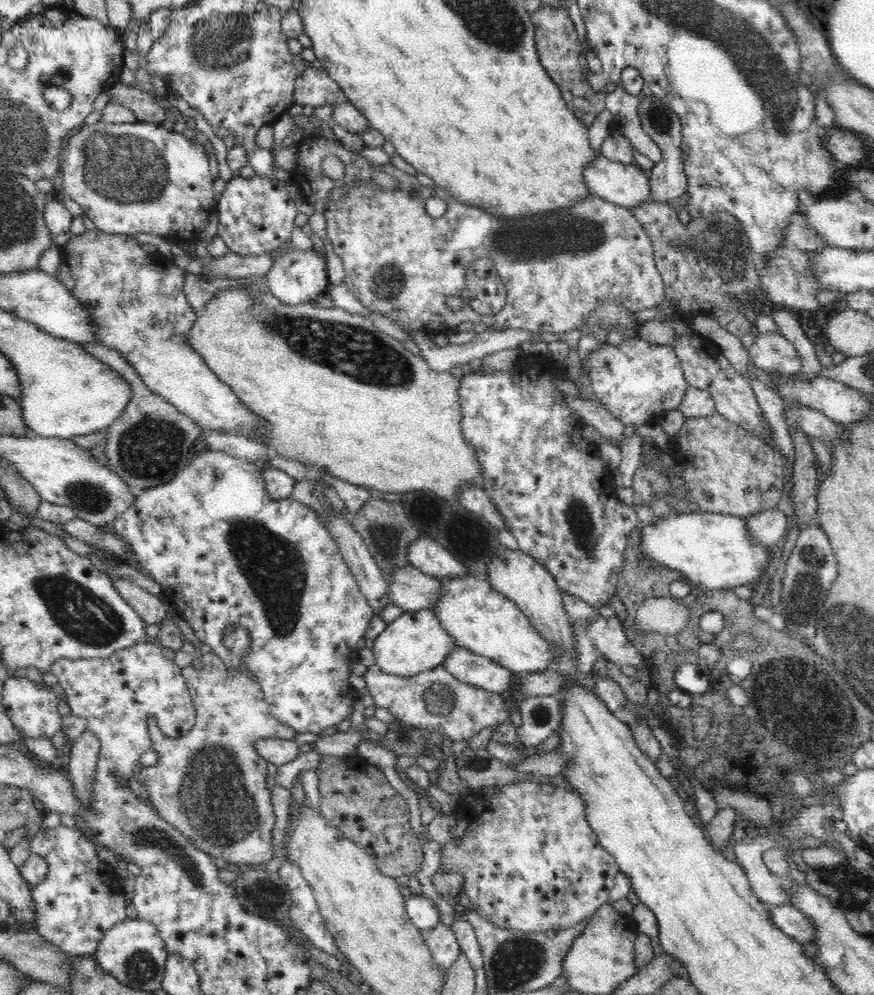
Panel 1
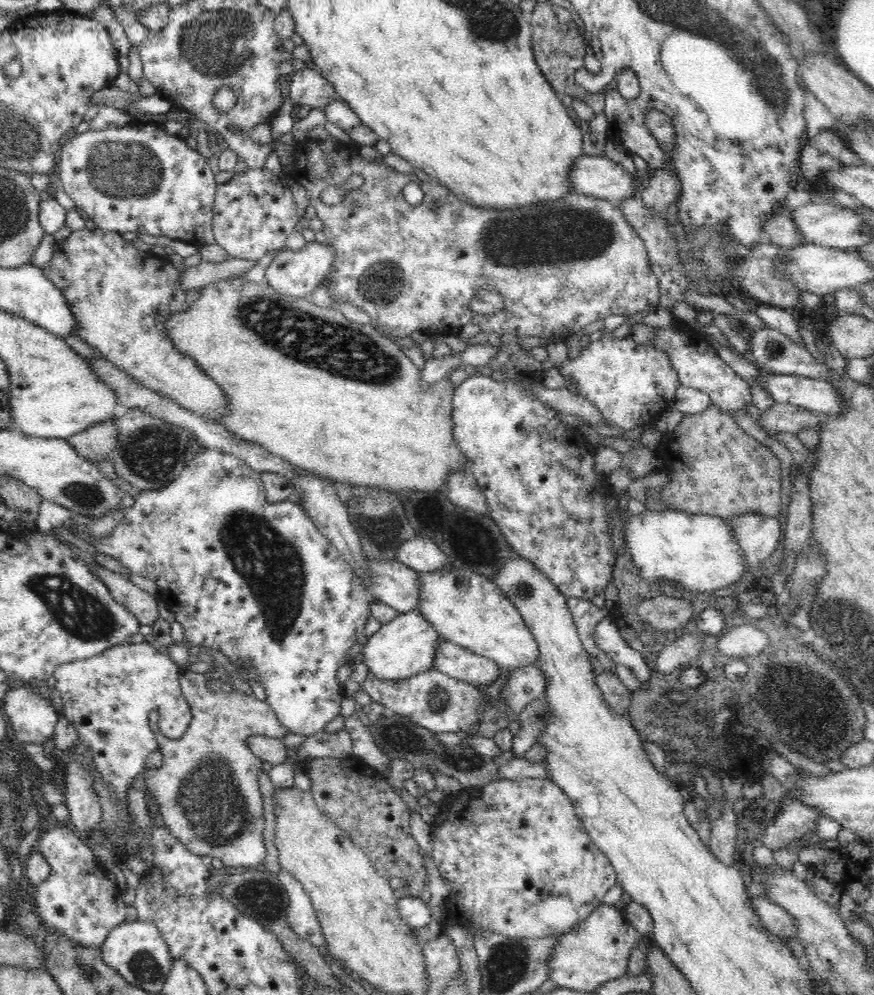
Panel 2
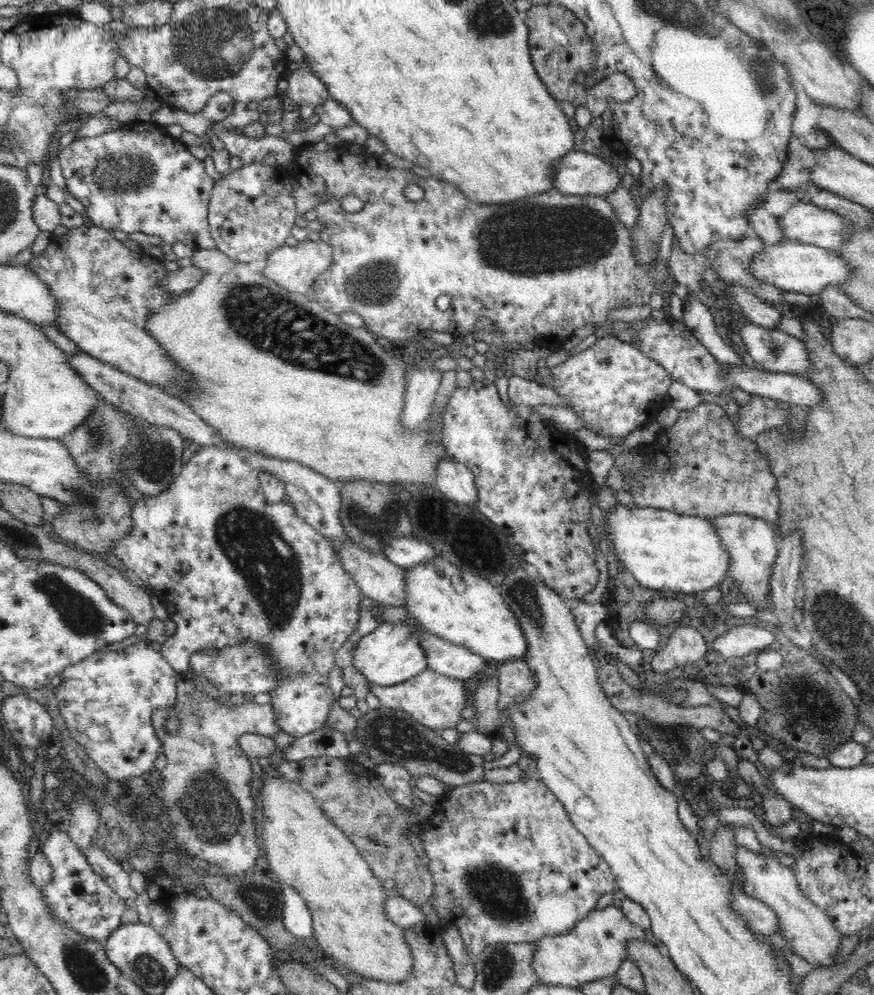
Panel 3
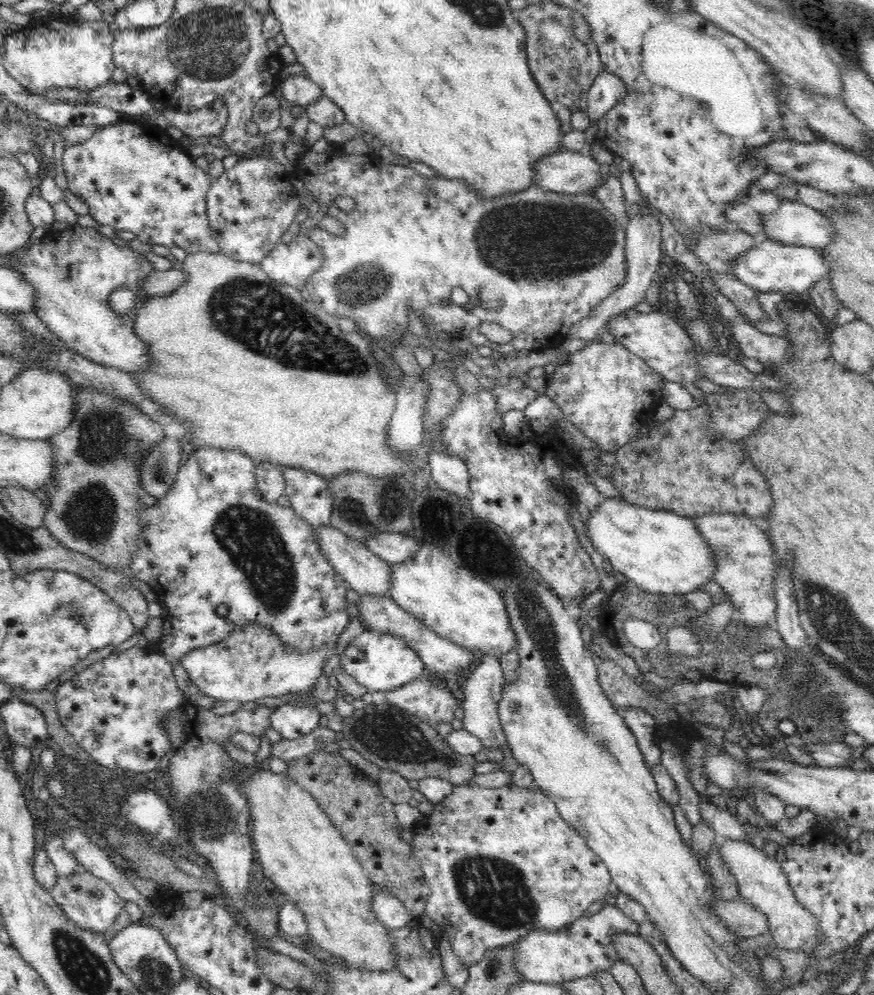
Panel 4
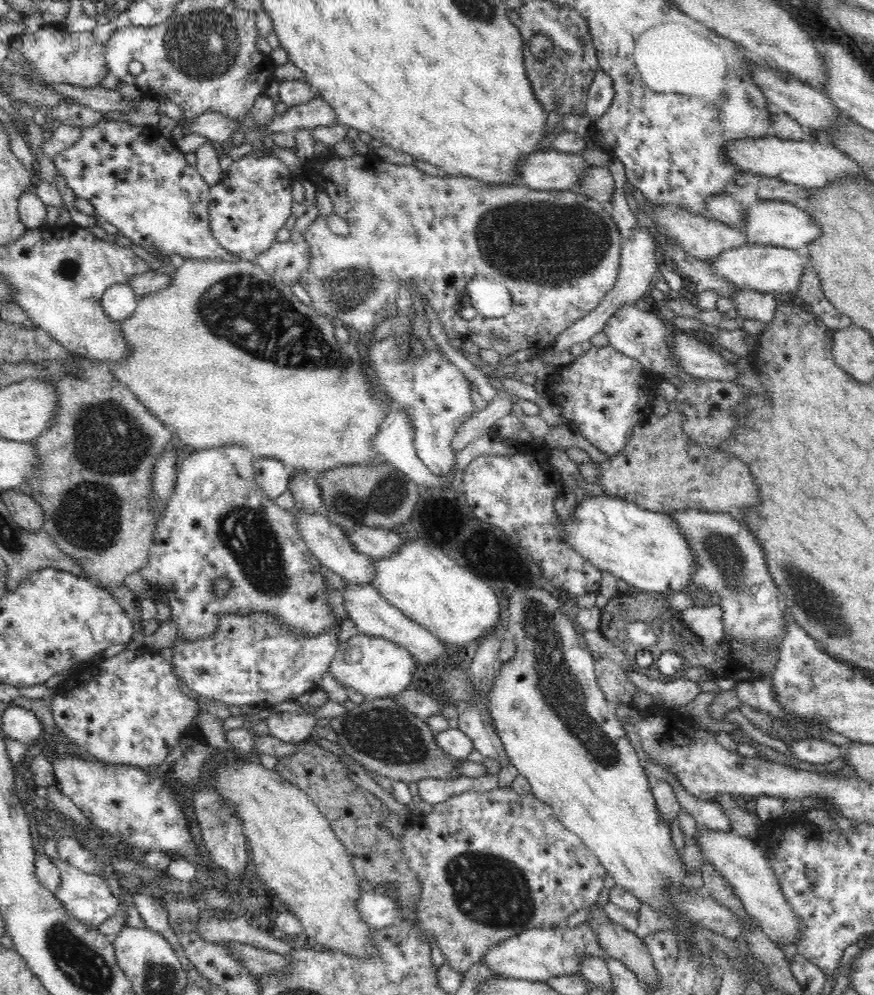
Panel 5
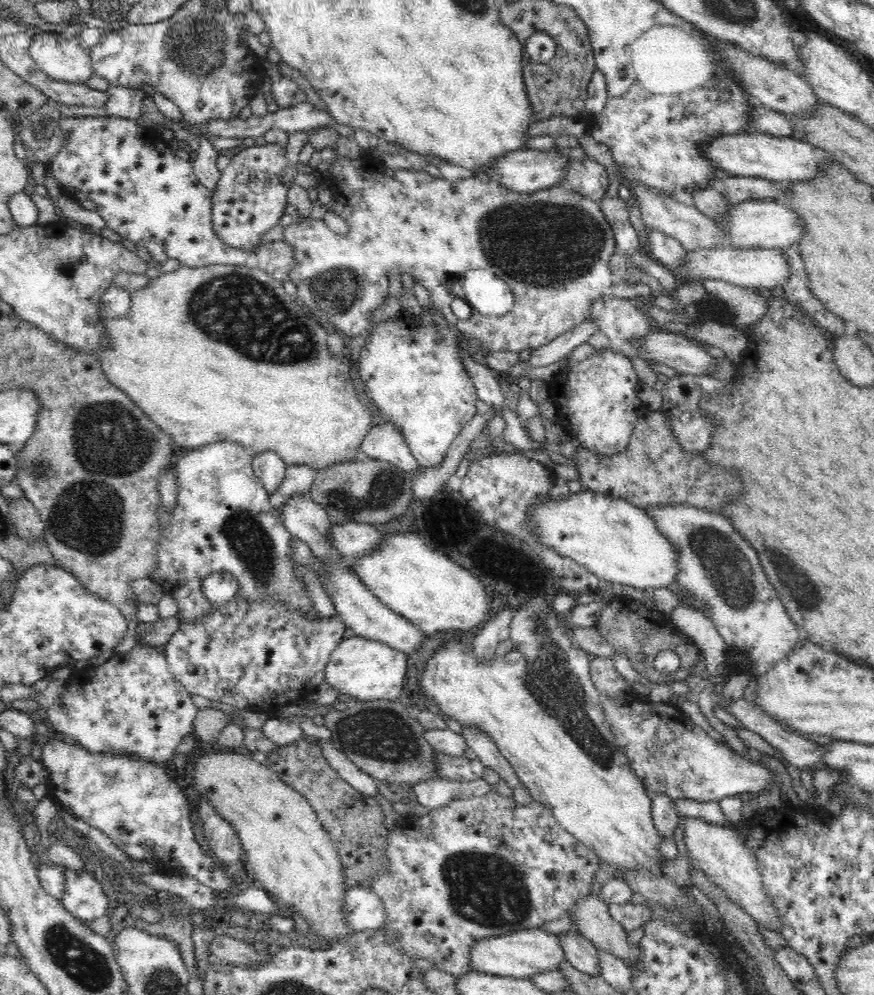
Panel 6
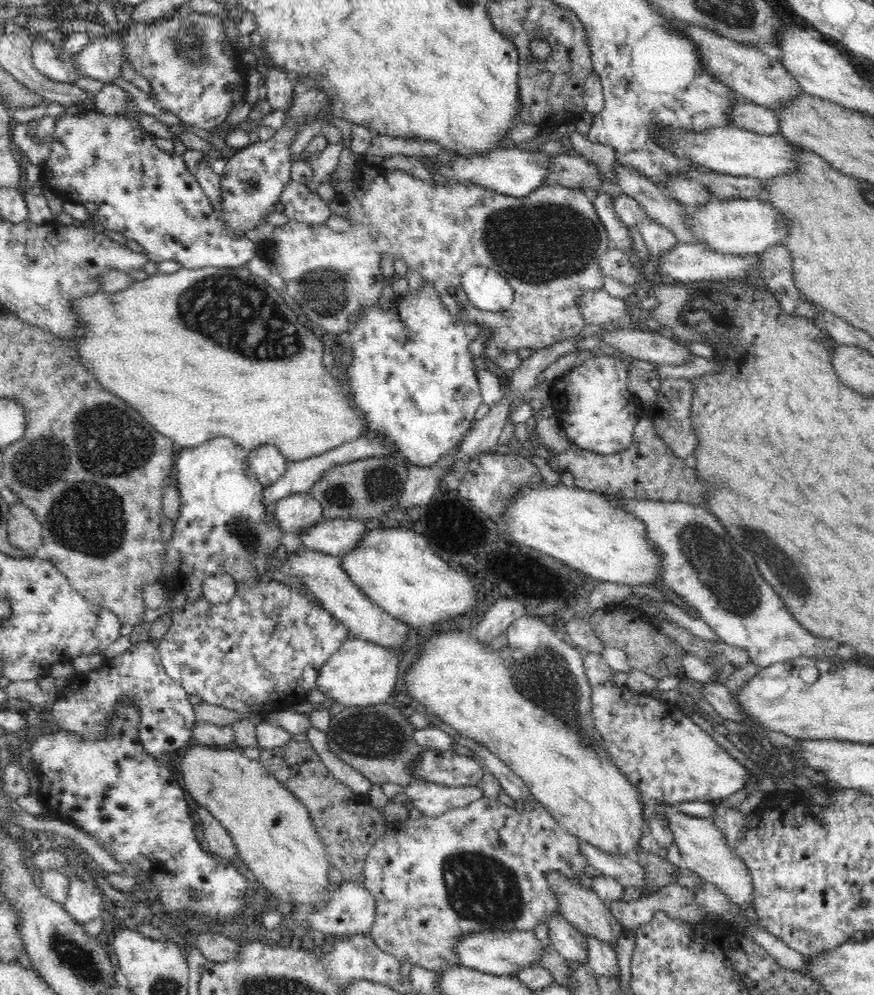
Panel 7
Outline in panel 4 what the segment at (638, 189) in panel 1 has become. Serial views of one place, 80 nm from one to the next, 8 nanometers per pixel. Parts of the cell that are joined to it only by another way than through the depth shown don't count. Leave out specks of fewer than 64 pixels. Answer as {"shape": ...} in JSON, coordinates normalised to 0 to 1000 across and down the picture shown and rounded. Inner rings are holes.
{"shape":[[[670,152],[630,153],[612,165],[610,172],[613,188],[650,196],[676,196],[693,177]]]}

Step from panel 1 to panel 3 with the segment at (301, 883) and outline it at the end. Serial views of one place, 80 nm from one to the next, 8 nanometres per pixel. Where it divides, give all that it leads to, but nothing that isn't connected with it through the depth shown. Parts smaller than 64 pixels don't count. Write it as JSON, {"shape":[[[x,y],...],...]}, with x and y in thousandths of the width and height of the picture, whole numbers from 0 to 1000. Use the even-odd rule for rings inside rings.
{"shape":[[[327,888],[324,892],[324,928],[327,935],[343,945],[357,943],[358,925],[352,910],[340,896]]]}

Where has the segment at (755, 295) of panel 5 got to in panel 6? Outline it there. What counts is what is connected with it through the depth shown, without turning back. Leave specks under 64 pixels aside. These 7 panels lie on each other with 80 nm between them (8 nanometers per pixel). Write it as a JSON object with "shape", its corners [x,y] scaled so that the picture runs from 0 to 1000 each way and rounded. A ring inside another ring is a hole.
{"shape":[[[808,280],[804,287],[810,295],[831,305],[835,314],[835,324],[854,329],[876,316],[879,305],[876,296],[867,291],[846,288],[827,281]]]}

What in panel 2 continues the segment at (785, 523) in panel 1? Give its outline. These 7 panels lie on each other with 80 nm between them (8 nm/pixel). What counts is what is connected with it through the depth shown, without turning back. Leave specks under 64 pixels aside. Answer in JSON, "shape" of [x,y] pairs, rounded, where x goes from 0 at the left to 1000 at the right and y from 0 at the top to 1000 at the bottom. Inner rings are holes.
{"shape":[[[850,517],[828,522],[836,527],[842,546],[851,555],[857,578],[867,575],[872,565],[884,562],[884,558],[891,555],[898,526],[895,518]]]}

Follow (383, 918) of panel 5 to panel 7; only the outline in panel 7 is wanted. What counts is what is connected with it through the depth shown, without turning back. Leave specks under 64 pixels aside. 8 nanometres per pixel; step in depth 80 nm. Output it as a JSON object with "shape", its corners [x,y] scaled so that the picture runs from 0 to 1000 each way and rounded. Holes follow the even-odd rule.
{"shape":[[[394,885],[386,889],[374,910],[351,921],[354,931],[366,944],[372,939],[395,941],[421,938],[430,919],[430,908],[415,887]]]}

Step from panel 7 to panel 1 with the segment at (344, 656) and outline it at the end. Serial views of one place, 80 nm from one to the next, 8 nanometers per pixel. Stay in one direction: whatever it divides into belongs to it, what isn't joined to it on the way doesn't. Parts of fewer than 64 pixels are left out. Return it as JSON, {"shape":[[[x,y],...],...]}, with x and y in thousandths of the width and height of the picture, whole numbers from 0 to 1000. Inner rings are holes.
{"shape":[[[492,612],[462,614],[459,619],[452,621],[443,630],[428,642],[424,654],[428,657],[430,668],[439,677],[450,679],[475,679],[481,675],[506,669],[506,664],[514,659],[517,652],[524,650],[519,642],[506,631],[501,620]]]}

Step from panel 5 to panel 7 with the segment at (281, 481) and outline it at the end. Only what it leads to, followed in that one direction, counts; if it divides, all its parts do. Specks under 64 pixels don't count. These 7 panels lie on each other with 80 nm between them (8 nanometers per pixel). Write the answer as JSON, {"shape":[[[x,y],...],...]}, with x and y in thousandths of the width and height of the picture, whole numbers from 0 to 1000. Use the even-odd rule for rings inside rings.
{"shape":[[[304,445],[287,452],[284,457],[284,466],[287,475],[302,488],[316,484],[328,472],[327,459],[320,451],[311,445]]]}

